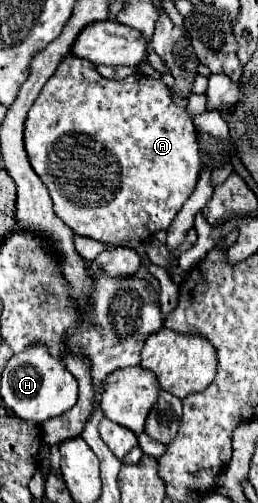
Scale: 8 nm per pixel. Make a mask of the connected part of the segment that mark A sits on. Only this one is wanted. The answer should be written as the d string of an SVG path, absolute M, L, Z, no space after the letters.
M69 55L67 59L63 59L63 63L55 71L55 75L43 85L39 97L31 105L31 109L27 113L27 119L25 119L23 143L25 143L27 157L29 157L29 163L31 163L33 171L39 175L39 179L49 189L49 195L53 199L55 215L65 225L69 225L77 235L91 237L91 239L105 241L105 243L123 243L127 239L147 241L157 231L167 231L173 217L183 207L183 201L187 201L187 197L193 193L193 189L197 185L197 177L199 177L199 167L201 167L195 125L193 125L191 117L185 113L185 109L181 109L173 103L171 91L169 91L167 85L163 85L159 79L153 79L153 77L147 77L147 75L137 75L137 73L129 75L125 79L119 79L119 81L111 81L111 79L99 77L99 73L97 73L97 69L91 61L79 59L75 55Z

